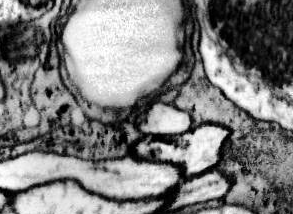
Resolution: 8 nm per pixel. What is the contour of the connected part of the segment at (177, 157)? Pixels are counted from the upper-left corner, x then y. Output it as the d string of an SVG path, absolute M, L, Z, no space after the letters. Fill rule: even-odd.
M199 125L183 135L173 135L173 137L153 137L153 135L145 135L137 145L135 145L135 153L141 159L149 159L149 161L161 161L161 163L173 163L173 165L181 165L185 177L195 177L201 175L213 167L217 167L217 163L221 161L221 151L225 147L229 139L229 129L221 127L221 125Z

